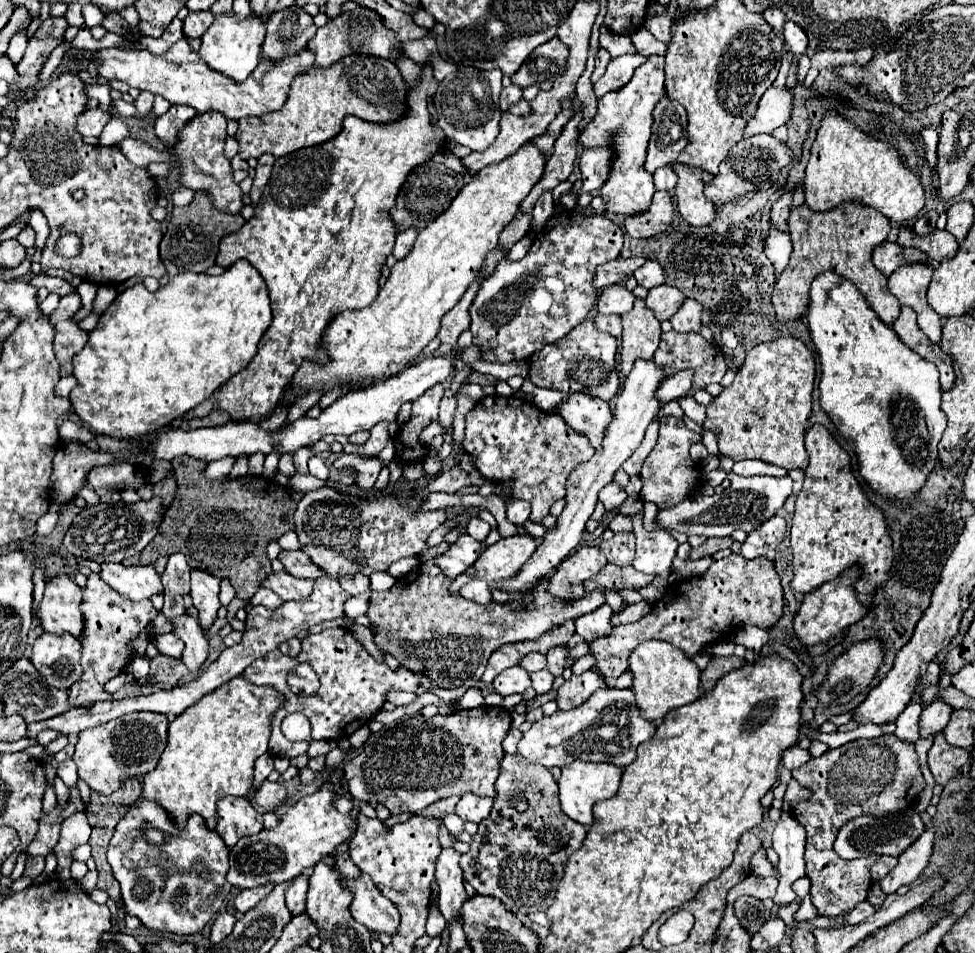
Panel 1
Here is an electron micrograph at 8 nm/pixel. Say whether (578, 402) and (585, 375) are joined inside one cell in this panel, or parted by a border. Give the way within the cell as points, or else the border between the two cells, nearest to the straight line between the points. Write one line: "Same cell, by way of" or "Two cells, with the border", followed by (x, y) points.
Two cells, with the border (566, 396), (570, 395), (570, 392), (588, 392), (588, 394), (597, 396), (599, 397), (599, 399), (604, 399), (605, 401), (609, 402)

